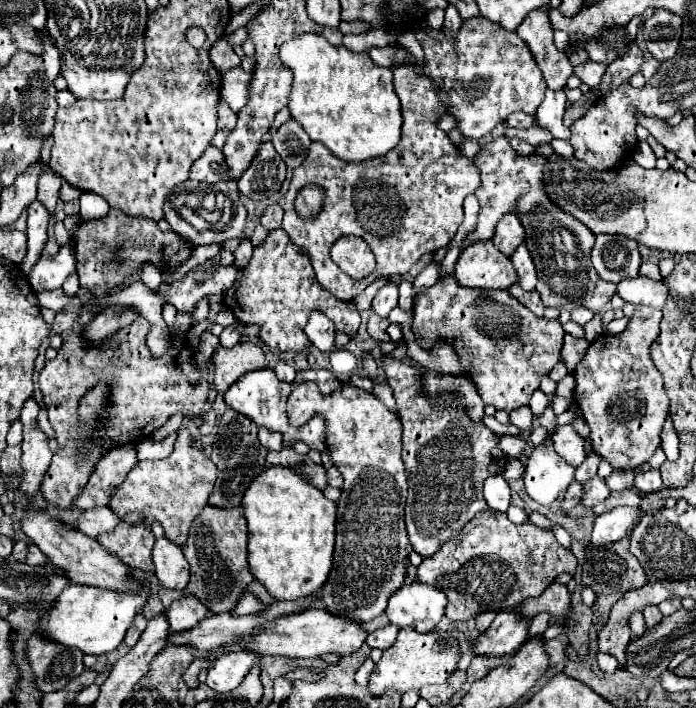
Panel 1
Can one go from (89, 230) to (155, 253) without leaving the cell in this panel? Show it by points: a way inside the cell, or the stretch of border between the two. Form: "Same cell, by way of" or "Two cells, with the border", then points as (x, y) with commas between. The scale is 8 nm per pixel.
Same cell, by way of (123, 236)

